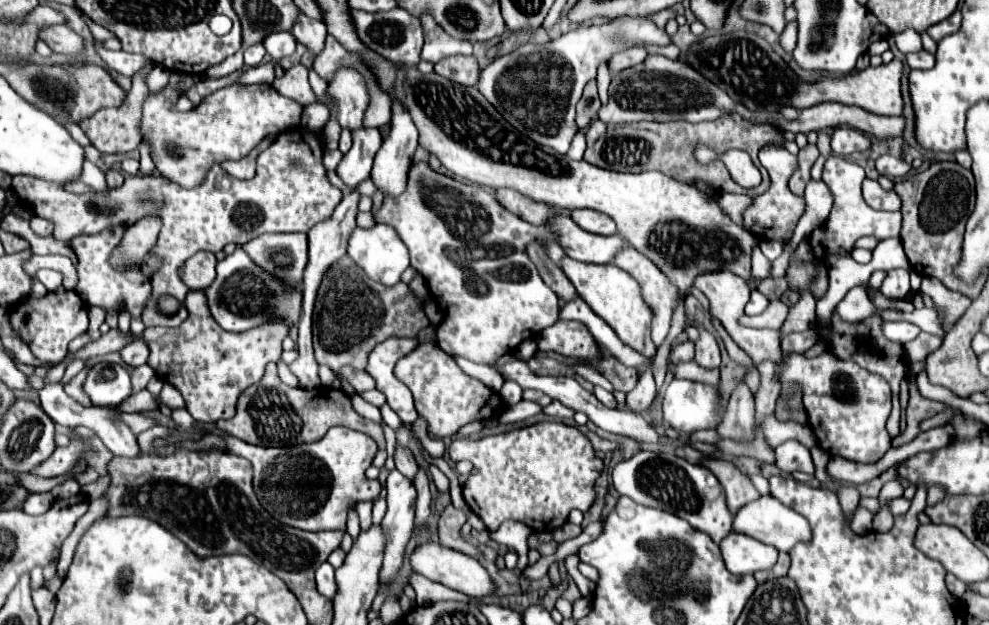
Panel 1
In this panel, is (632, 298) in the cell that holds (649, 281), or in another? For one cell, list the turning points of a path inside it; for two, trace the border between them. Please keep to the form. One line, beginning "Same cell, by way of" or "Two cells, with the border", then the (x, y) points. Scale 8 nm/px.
Two cells, with the border (614, 263), (614, 265), (632, 274), (633, 278), (639, 283), (645, 302), (649, 303), (653, 311), (651, 338), (658, 347)

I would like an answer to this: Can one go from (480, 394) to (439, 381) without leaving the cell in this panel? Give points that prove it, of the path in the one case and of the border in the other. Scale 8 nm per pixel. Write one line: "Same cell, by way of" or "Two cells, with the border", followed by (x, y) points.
Same cell, by way of (463, 400)

